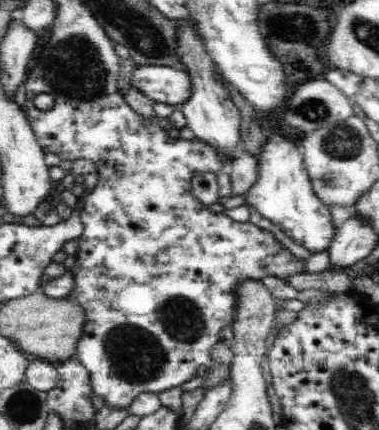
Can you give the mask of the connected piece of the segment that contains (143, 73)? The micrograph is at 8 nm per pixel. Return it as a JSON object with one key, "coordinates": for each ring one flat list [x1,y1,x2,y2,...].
{"coordinates":[[170,65,136,66,132,72,131,86,142,91,154,102,179,106,192,94,192,81,184,69]]}

